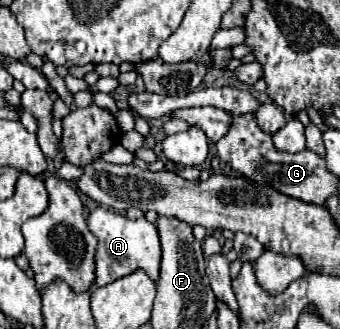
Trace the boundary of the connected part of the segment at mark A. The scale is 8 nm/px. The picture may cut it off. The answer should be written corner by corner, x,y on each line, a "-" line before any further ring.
96,207
88,213
86,217
90,231
98,237
98,247
96,247
96,279
94,285
102,287
108,285
110,281
116,281
136,269
144,269
148,273
148,277
152,277
154,281
158,279
160,273
160,237
158,237
158,229
154,223
142,219
128,219
122,213
116,213
112,209
106,207

